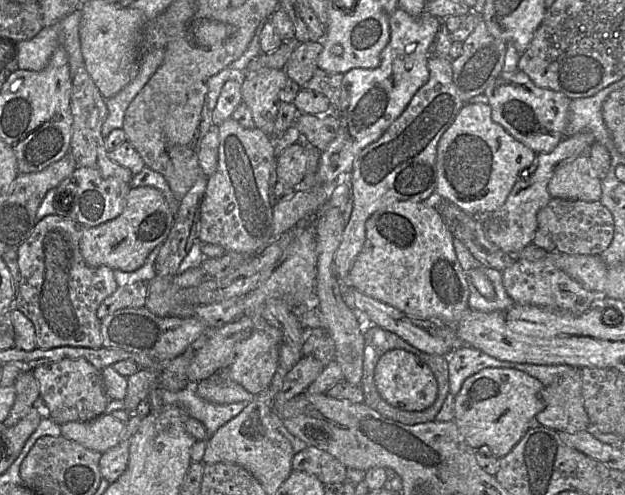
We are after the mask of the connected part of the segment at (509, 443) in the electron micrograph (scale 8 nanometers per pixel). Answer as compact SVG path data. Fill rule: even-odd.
M485 368L468 377L455 396L454 421L465 442L477 452L488 449L497 458L505 457L522 439L535 421L536 415L544 409L543 390L545 386L538 379L514 368Z

